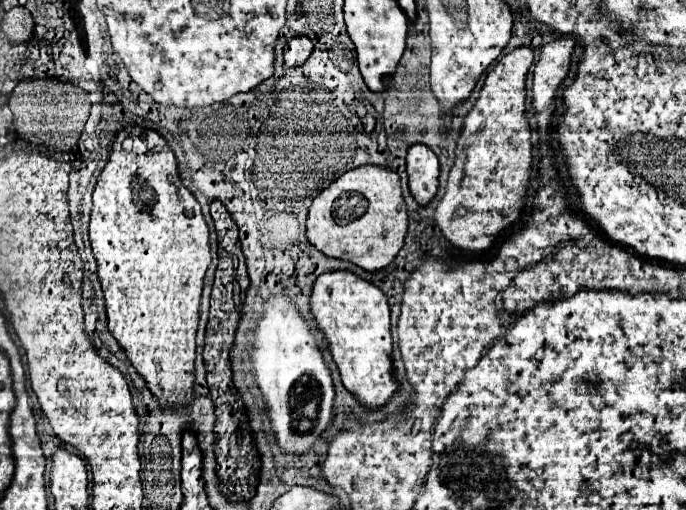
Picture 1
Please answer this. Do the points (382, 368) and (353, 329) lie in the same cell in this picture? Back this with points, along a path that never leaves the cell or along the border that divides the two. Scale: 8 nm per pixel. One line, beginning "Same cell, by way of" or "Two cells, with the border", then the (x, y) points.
Same cell, by way of (370, 352)

